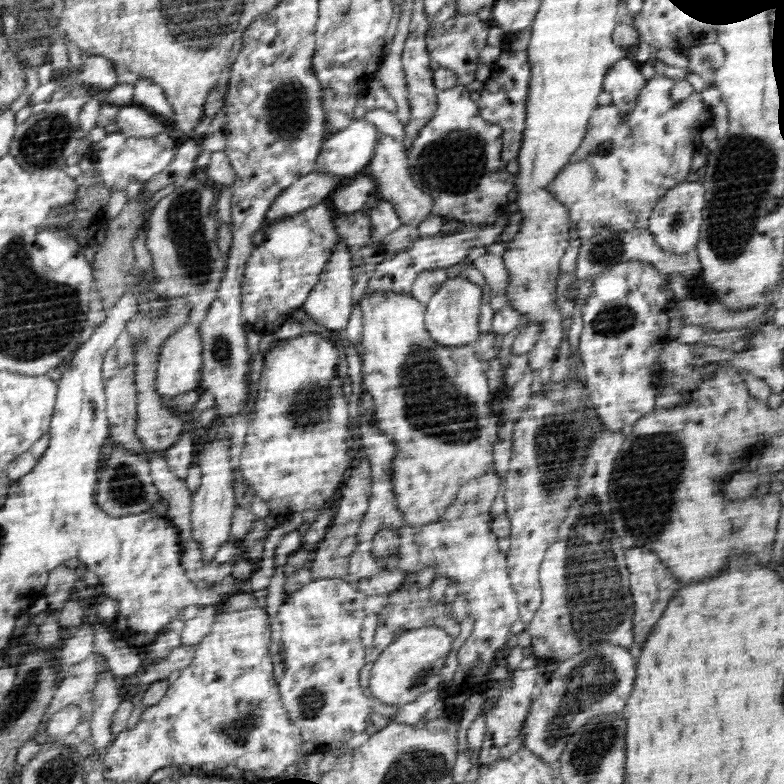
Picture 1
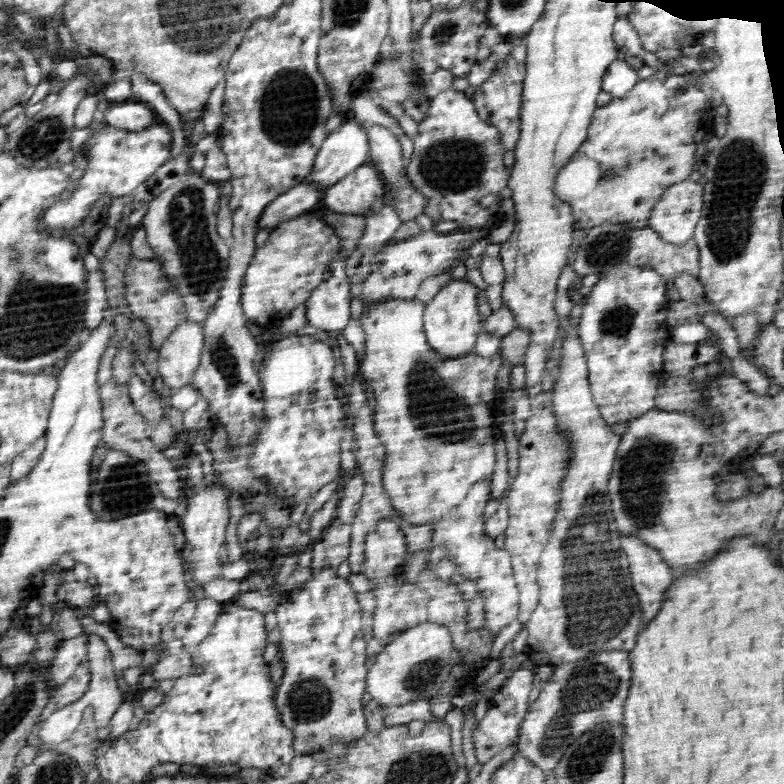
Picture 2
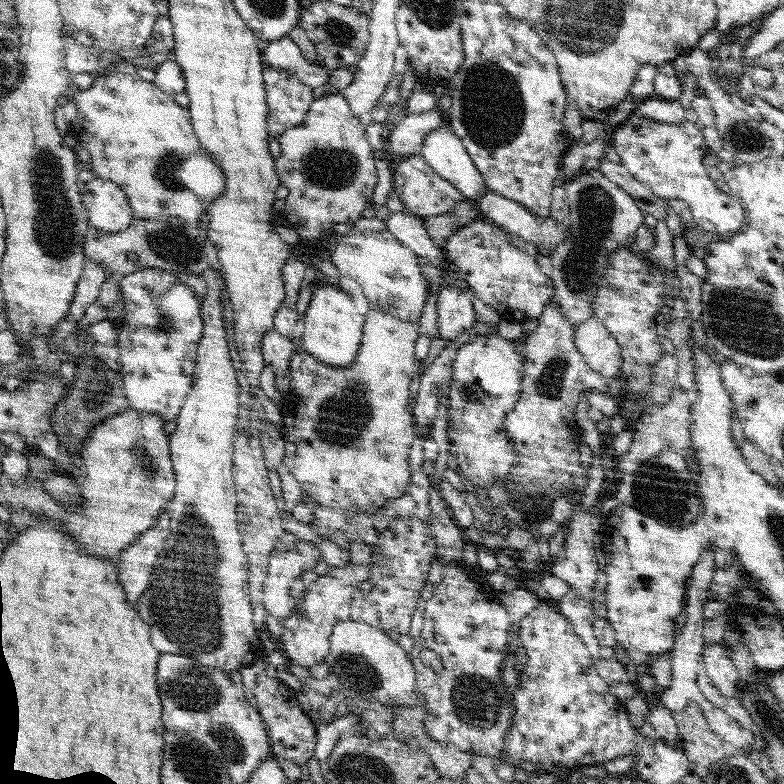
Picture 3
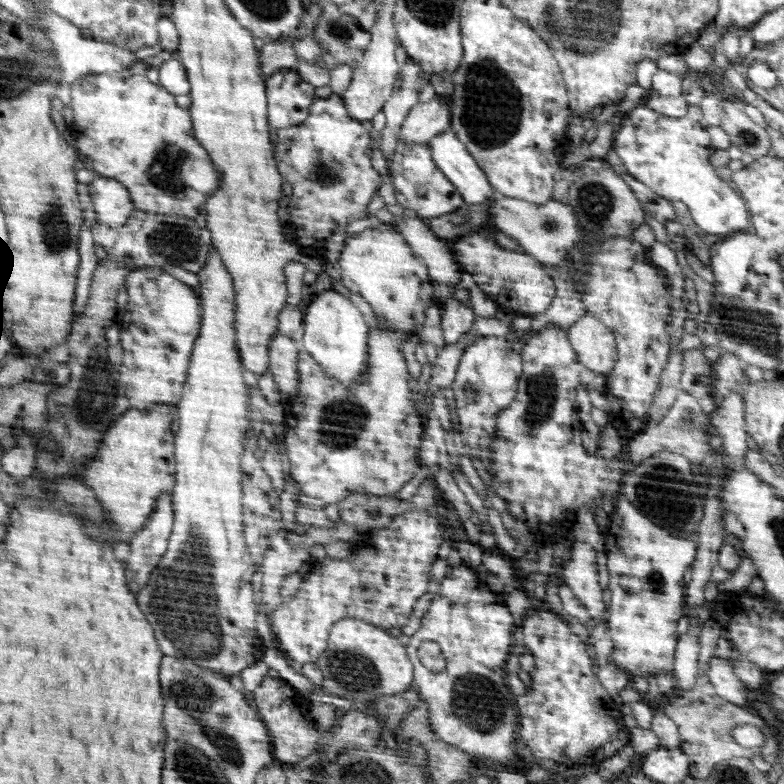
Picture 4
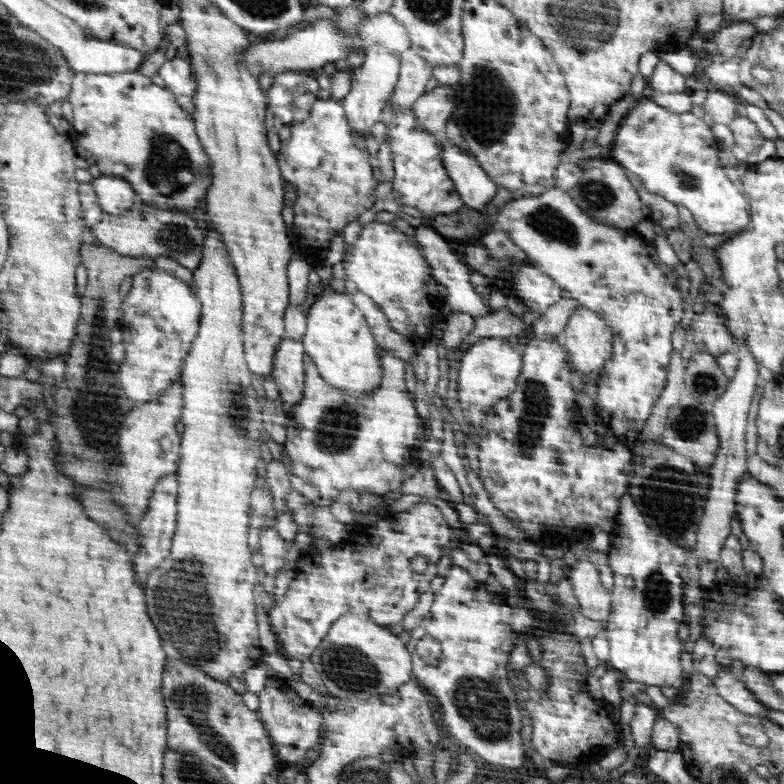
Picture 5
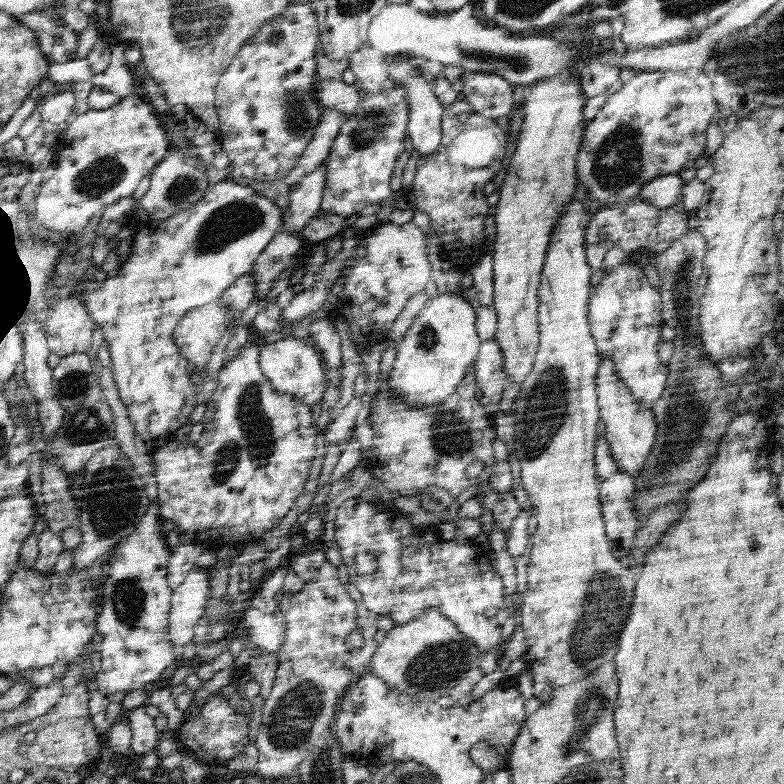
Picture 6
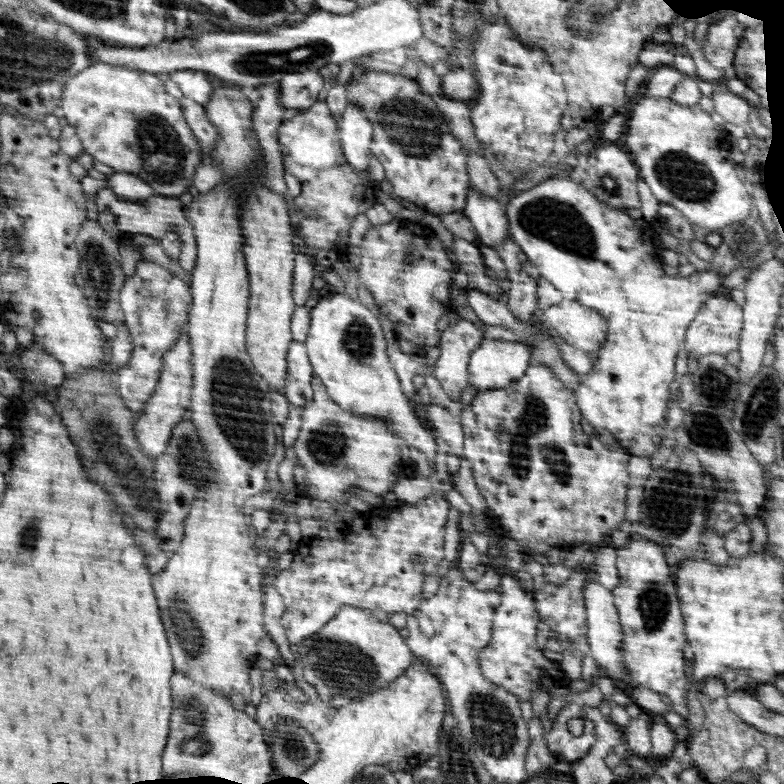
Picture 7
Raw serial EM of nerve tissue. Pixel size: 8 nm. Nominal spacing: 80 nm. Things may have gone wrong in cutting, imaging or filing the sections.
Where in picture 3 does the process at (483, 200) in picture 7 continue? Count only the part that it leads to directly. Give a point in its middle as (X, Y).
(443, 150)

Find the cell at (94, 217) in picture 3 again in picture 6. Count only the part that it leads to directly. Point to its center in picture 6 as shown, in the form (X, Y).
(664, 191)

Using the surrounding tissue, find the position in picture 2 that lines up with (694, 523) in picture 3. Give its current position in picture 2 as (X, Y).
(89, 523)

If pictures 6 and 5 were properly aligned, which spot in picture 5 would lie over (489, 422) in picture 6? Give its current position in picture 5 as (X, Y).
(294, 422)

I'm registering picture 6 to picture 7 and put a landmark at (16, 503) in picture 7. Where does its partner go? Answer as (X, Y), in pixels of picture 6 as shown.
(767, 503)

